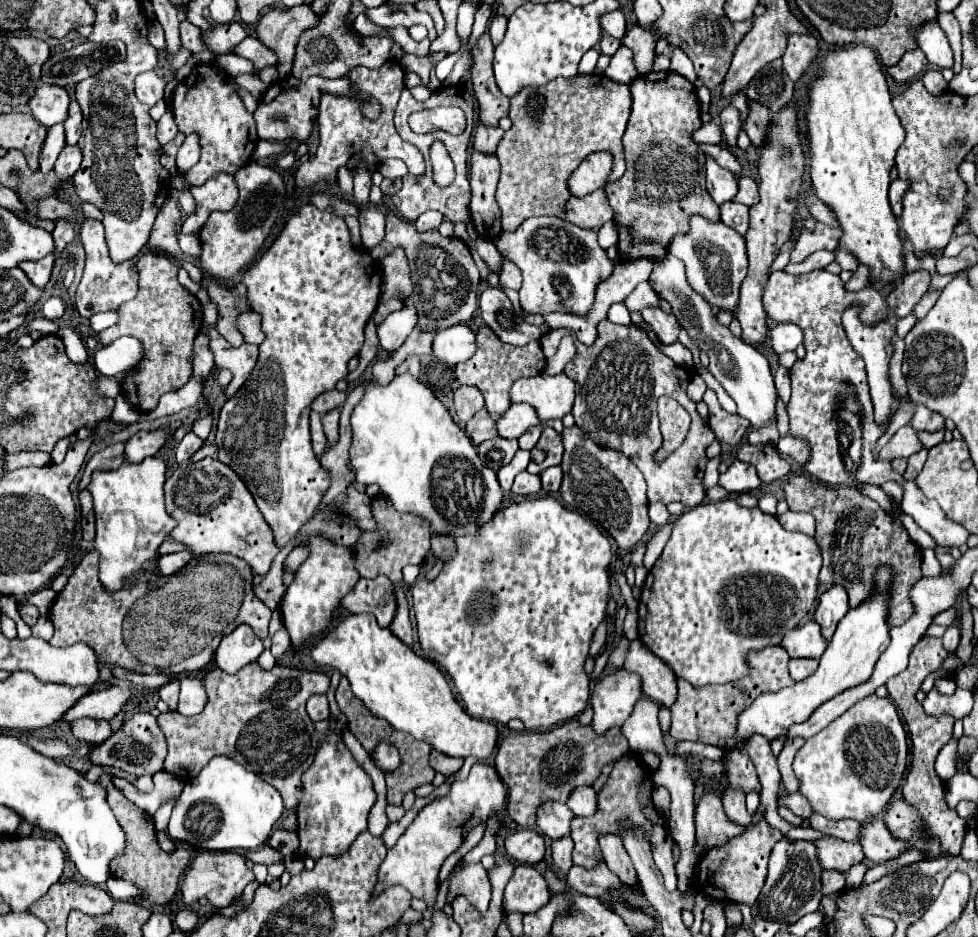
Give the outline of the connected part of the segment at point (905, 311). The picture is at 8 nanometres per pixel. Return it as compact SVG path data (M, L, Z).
M915 271L907 275L907 279L901 281L899 287L887 297L887 305L895 317L907 317L911 313L911 307L923 297L923 293L929 289L931 273L929 271Z

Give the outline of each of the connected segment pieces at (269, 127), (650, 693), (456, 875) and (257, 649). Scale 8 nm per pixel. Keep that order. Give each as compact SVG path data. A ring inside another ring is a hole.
M289 75L287 79L279 79L277 83L273 83L267 89L267 93L263 95L263 99L259 101L259 105L253 114L259 139L278 142L287 139L305 141L311 135L313 121L317 119L317 113L319 113L321 89L327 89L331 93L341 95L343 91L349 91L349 83L347 83L347 79L325 79L319 75L309 77L307 81ZM274 116L284 116L285 118L277 119ZM299 131L303 131L303 133L299 133Z
M639 639L629 643L623 669L629 673L637 673L641 677L641 693L653 701L659 701L665 707L671 707L677 699L677 679L651 655L645 651Z
M463 859L457 861L449 877L447 903L453 903L453 899L459 895L467 897L467 901L477 911L487 911L491 899L491 883L481 863L465 863Z
M239 625L233 633L221 639L215 651L215 663L221 671L235 675L241 667L255 661L263 653L263 641L249 625Z

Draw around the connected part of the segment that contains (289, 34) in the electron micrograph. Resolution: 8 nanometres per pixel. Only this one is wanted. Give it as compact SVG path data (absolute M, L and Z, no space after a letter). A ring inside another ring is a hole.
M307 5L293 7L293 11L271 9L257 21L255 27L257 39L279 55L279 65L277 65L279 77L291 73L291 61L295 55L297 41L301 33L307 31L309 27L315 27L317 21L319 17Z

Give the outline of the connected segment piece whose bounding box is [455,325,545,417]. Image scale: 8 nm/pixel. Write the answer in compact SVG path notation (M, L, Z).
M481 325L477 331L475 355L465 363L455 365L455 375L461 385L477 387L485 399L485 409L489 411L489 415L499 417L501 411L507 411L507 407L511 405L511 401L509 401L511 385L517 379L533 377L535 373L541 373L543 369L545 369L545 355L537 341L531 341L525 347L511 347L511 345L495 339L495 333L487 325Z

